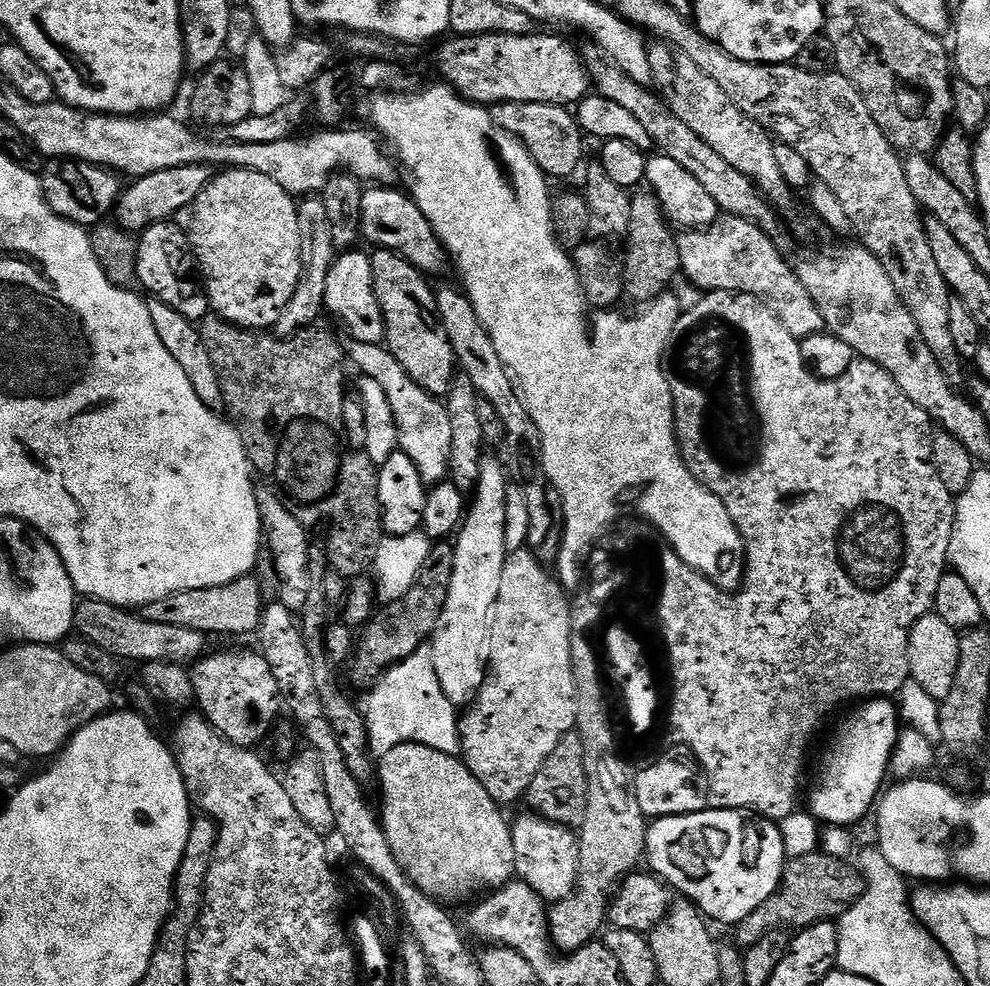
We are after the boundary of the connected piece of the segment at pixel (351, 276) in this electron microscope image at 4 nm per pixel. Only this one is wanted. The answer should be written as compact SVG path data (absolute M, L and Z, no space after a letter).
M348 252L337 255L335 264L329 272L326 288L327 311L333 312L340 320L345 320L353 334L361 343L385 343L388 322L384 315L381 293L378 291L376 266L371 255L364 252Z

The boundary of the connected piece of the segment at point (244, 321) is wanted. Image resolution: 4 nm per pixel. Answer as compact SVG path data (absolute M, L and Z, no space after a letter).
M228 168L221 172L224 172L221 176L220 173L213 175L198 201L200 225L195 232L198 256L203 263L204 260L208 263L209 270L216 275L216 284L228 303L227 319L244 329L272 330L275 324L281 323L290 300L304 278L306 228L302 223L302 212L298 202L296 206L297 197L287 192L270 174L249 168Z

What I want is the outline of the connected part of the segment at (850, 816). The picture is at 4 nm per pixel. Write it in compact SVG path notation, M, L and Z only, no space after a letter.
M872 698L857 708L860 709L837 730L832 740L832 753L821 762L820 777L812 788L810 812L828 826L851 826L871 808L873 811L885 787L884 779L889 779L890 765L900 742L902 712L891 699Z

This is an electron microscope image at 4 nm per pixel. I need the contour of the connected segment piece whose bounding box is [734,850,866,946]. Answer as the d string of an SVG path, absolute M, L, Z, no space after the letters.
M820 850L808 856L795 857L787 869L780 891L760 906L750 918L735 925L737 942L743 946L754 945L765 939L766 934L772 934L768 932L783 924L791 930L803 930L815 924L839 921L852 905L860 901L866 887L859 867L850 863L847 859L832 857Z

